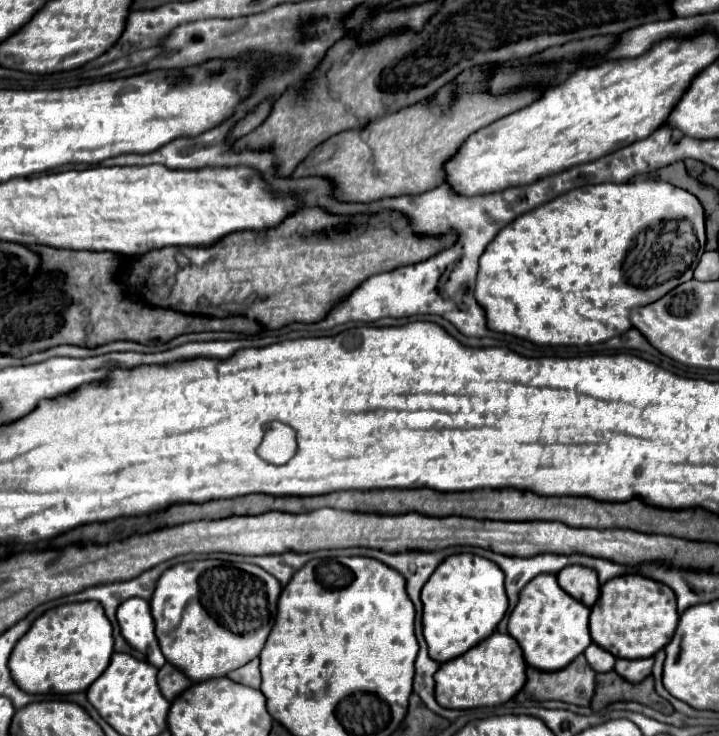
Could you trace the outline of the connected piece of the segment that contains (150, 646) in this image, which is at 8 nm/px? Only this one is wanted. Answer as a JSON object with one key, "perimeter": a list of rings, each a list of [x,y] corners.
{"perimeter":[[[127,599],[127,603],[119,605],[117,621],[121,627],[121,635],[133,649],[141,651],[151,665],[155,667],[165,665],[165,657],[159,649],[153,631],[153,617],[149,611],[149,603],[145,599]]]}

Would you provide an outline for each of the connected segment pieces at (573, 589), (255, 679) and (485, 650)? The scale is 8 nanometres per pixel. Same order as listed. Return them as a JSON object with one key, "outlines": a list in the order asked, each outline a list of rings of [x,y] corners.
{"outlines":[[[[567,565],[557,573],[557,581],[571,597],[579,599],[587,607],[591,607],[599,597],[599,581],[597,573],[583,565]]],[[[253,659],[249,661],[247,665],[227,673],[229,679],[237,681],[237,683],[243,683],[247,687],[253,687],[253,689],[259,689],[261,687],[261,673],[259,673],[259,659]]],[[[493,633],[479,645],[453,661],[445,661],[435,673],[435,699],[447,709],[475,709],[509,701],[525,683],[527,663],[523,651],[511,635]]]]}

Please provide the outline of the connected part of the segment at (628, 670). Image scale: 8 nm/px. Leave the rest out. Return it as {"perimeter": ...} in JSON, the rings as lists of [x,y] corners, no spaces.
{"perimeter":[[[651,657],[649,659],[617,659],[615,663],[615,671],[631,683],[643,681],[651,673],[651,667],[653,667]]]}

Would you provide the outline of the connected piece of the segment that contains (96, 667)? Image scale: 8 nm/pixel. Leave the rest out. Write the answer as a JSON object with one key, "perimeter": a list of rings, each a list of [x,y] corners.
{"perimeter":[[[97,601],[67,603],[45,611],[31,629],[19,639],[9,669],[17,687],[33,695],[67,695],[87,691],[89,685],[107,669],[113,653],[111,623]]]}

